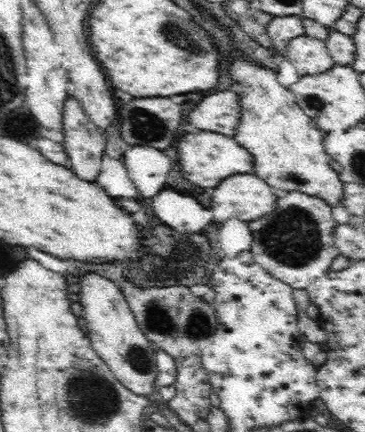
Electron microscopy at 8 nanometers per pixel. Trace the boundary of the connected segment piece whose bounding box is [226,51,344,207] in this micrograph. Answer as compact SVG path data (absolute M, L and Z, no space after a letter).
M230 51L226 72L230 80L242 86L242 92L238 94L240 124L232 139L252 155L254 175L276 192L305 192L321 197L331 207L339 206L344 182L330 168L330 159L323 151L324 133L298 106L290 89L276 81L272 69L244 59L238 51Z

